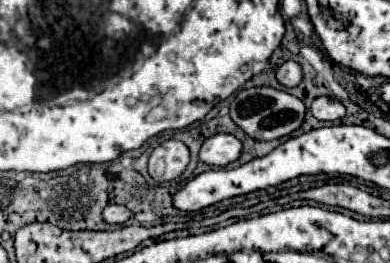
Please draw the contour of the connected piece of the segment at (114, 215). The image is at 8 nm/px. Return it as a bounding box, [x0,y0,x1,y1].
[103,205,131,223]

